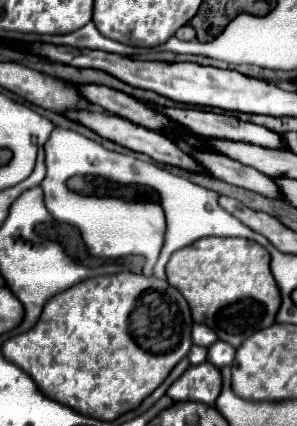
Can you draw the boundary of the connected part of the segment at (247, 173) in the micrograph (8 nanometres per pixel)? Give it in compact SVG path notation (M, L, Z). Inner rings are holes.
M184 146L184 150L190 152L214 178L240 186L240 188L246 188L246 190L252 190L256 194L264 194L266 198L280 198L280 190L276 190L274 178L268 178L266 174L260 174L258 170L252 170L250 166L232 162L232 158L224 158L214 152L212 154L200 152L190 146Z

